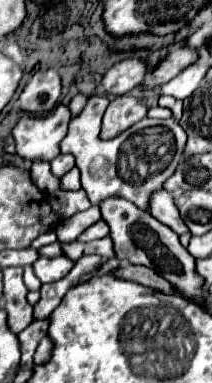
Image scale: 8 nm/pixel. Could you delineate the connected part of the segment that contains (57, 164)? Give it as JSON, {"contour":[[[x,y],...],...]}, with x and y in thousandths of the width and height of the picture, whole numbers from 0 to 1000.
{"contour":[[[274,402],[236,428],[245,428],[245,454],[264,465],[292,465],[321,444],[349,439],[349,407],[340,402]]]}

